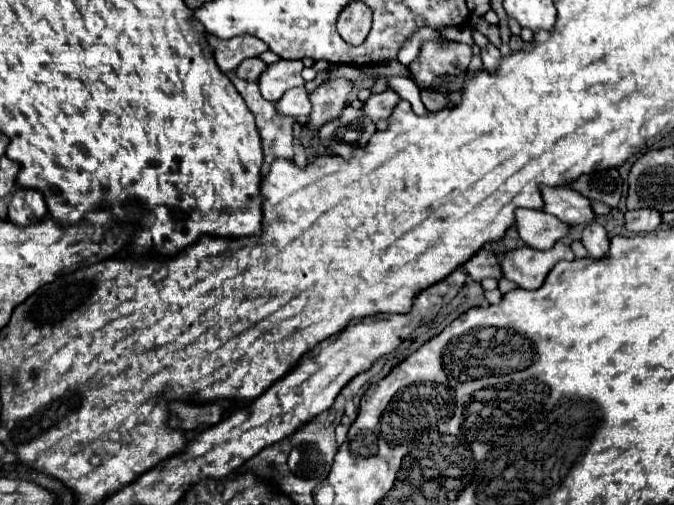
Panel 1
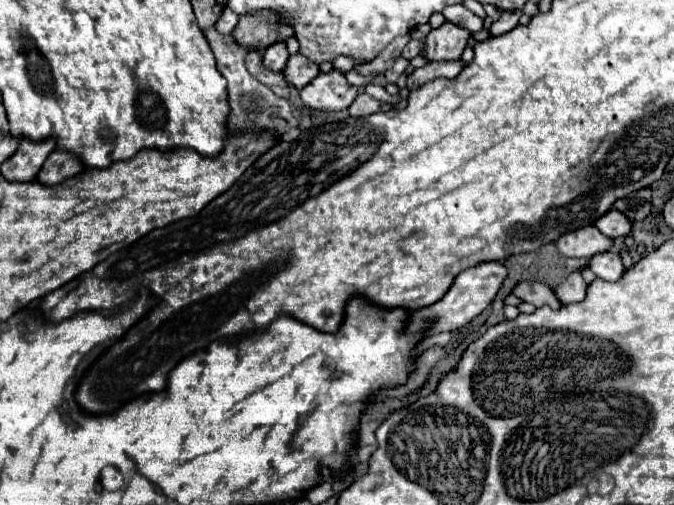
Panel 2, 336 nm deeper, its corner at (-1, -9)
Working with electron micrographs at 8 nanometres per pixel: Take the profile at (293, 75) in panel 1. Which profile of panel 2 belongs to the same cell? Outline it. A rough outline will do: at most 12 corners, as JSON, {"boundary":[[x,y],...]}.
{"boundary":[[302,53],[288,59],[284,77],[302,89],[320,73]]}

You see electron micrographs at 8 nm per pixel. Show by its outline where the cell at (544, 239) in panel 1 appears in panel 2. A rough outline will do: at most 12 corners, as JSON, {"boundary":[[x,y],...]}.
{"boundary":[[594,225],[556,241],[566,257],[590,259],[614,245]]}

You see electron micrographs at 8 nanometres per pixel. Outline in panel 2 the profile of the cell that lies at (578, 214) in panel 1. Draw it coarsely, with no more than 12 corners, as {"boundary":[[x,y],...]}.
{"boundary":[[610,209],[594,223],[604,235],[616,239],[632,231],[630,219]]}

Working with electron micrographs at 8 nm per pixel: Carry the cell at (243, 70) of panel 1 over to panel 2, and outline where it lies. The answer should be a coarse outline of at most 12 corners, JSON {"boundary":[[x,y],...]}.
{"boundary":[[276,41],[264,53],[264,65],[284,71],[288,63],[286,41]]}

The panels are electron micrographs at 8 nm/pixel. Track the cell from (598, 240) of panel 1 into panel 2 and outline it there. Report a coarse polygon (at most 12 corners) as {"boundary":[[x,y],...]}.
{"boundary":[[598,253],[590,269],[604,281],[618,281],[624,275],[620,253]]}

